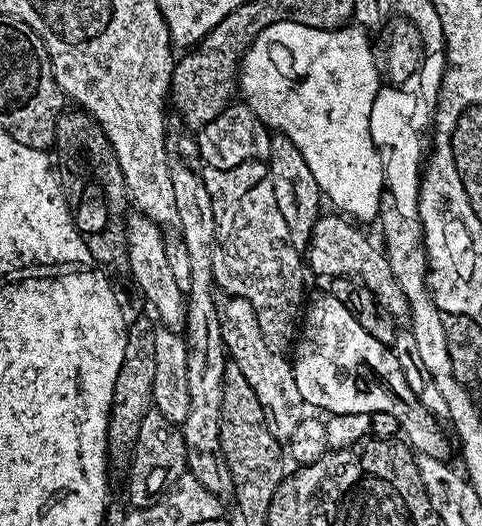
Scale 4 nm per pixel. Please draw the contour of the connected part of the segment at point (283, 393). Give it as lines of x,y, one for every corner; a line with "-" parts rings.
234,297
224,300
218,304
219,321
230,362
235,363
241,373
245,373
245,381
249,381
253,393
257,393
267,418
269,433
273,433
277,440
289,440
293,437
293,429
297,429
297,425
301,425
305,418
305,404
297,389
292,360
286,354
271,350
265,341
265,333
261,333
261,325
257,325
257,313
249,301

